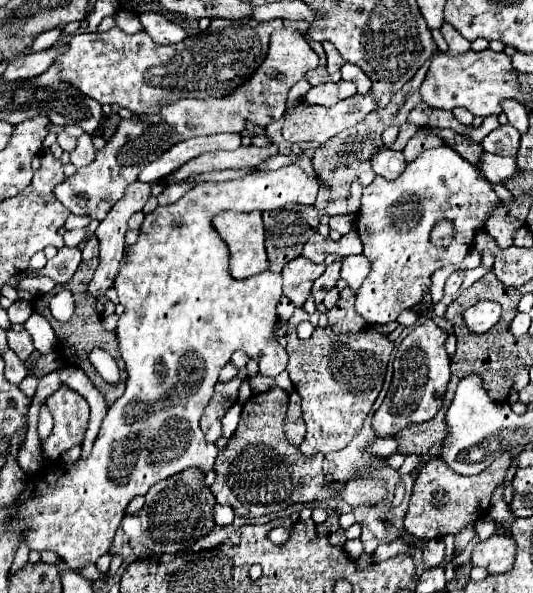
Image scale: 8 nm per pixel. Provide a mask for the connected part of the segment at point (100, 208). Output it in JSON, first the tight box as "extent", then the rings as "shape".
{"extent":[55,27,319,221],"shape":[[[295,27],[275,29],[271,33],[267,59],[263,61],[259,71],[247,83],[243,83],[231,97],[183,99],[163,107],[159,115],[133,115],[131,119],[123,119],[115,135],[107,141],[105,149],[97,151],[97,159],[55,187],[57,199],[75,215],[87,215],[91,219],[103,221],[111,211],[111,207],[123,197],[125,187],[139,177],[141,169],[147,163],[155,161],[161,153],[165,153],[175,143],[199,135],[241,133],[247,121],[265,127],[281,119],[287,109],[285,101],[289,89],[299,79],[303,79],[307,71],[313,71],[317,65],[319,65],[319,57],[309,47],[307,39],[299,29]]]}

